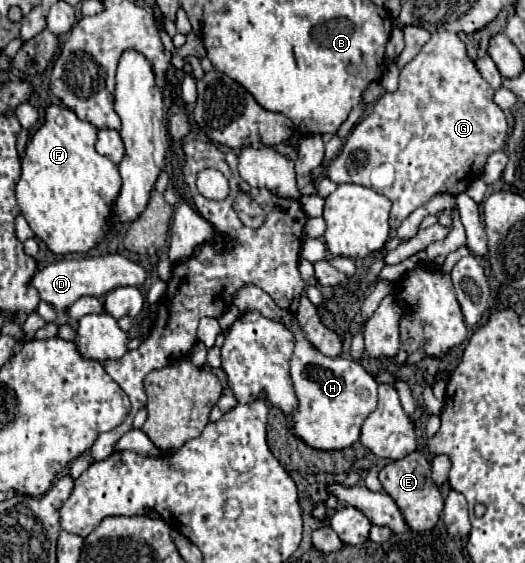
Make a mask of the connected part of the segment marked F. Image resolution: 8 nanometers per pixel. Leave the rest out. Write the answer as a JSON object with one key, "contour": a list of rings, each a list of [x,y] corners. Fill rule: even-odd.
{"contour":[[[49,105],[45,123],[33,133],[21,161],[17,203],[35,237],[57,255],[89,253],[111,229],[111,217],[121,191],[117,165],[95,151],[97,129],[65,107]]]}

